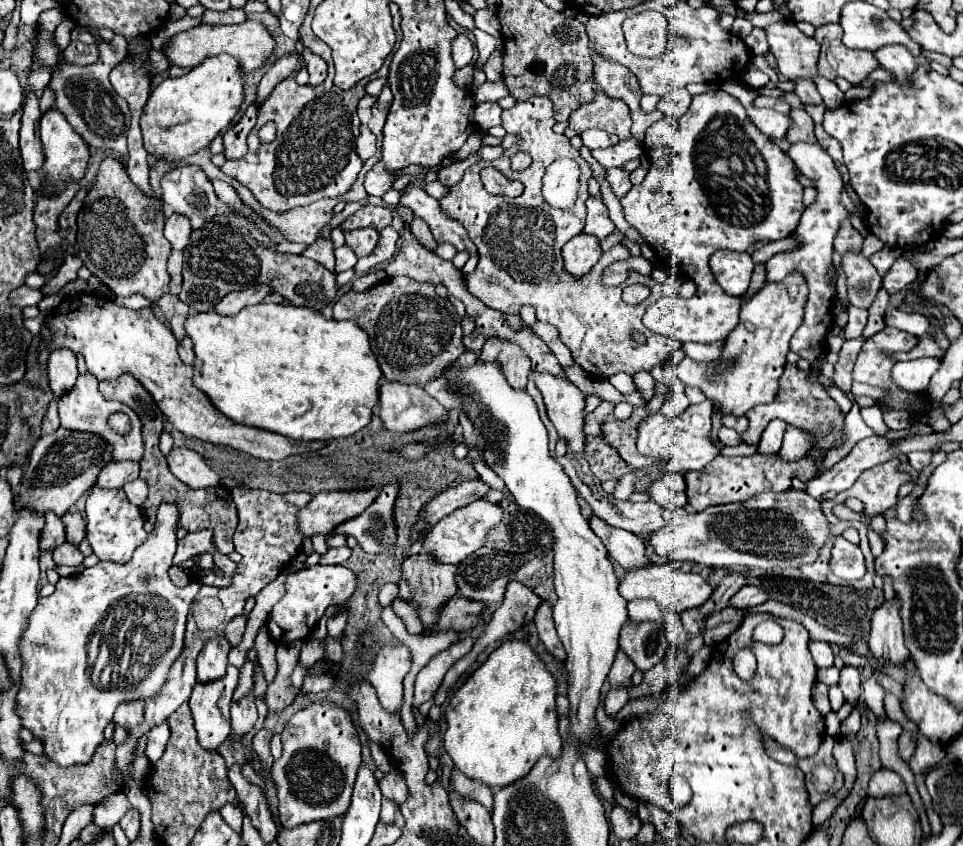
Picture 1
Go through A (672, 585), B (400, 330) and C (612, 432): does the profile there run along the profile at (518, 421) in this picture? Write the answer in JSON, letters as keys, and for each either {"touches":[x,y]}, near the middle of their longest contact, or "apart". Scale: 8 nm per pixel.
{"A":{"touches":[621,593]},"B":{"touches":[437,374]},"C":"apart"}

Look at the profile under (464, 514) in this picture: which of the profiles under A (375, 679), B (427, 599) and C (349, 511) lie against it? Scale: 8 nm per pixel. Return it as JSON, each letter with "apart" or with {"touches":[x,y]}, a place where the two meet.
{"A":"apart","B":{"touches":[439,560]},"C":"apart"}

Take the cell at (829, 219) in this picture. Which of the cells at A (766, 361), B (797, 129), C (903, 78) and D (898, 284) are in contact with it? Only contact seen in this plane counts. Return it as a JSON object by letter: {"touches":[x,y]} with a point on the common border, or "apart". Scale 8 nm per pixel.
{"A":{"touches":[805,300]},"B":{"touches":[804,141]},"C":"apart","D":"apart"}

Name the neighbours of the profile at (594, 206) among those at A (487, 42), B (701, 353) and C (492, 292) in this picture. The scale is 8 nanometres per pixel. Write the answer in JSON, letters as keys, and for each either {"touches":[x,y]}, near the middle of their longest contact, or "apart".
{"A":"apart","B":"apart","C":{"touches":[586,213]}}

